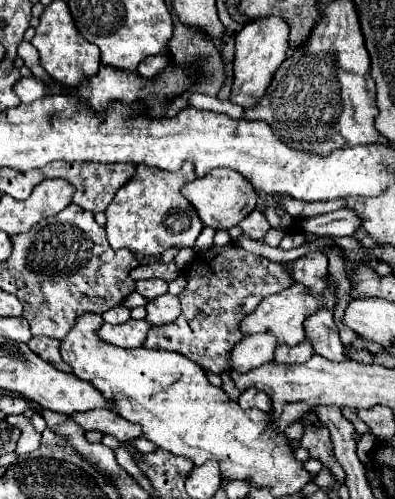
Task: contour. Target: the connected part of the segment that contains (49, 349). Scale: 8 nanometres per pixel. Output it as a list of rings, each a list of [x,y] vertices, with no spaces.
[[[32,337],[30,343],[28,343],[28,347],[30,347],[38,357],[46,357],[46,361],[48,361],[50,365],[54,365],[56,369],[60,369],[60,371],[70,371],[70,369],[66,367],[66,363],[62,361],[62,357],[60,357],[60,351],[58,351],[60,341],[50,339],[50,337]]]

